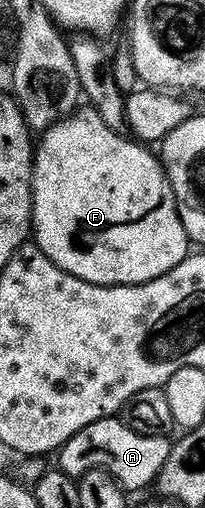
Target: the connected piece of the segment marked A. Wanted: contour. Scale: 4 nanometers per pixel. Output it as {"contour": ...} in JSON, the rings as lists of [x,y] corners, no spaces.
{"contour":[[[119,416],[103,417],[78,431],[58,450],[58,467],[66,475],[77,479],[91,469],[103,469],[125,491],[144,489],[155,482],[158,471],[166,463],[172,450],[172,441],[167,436],[140,434],[134,431]]]}

